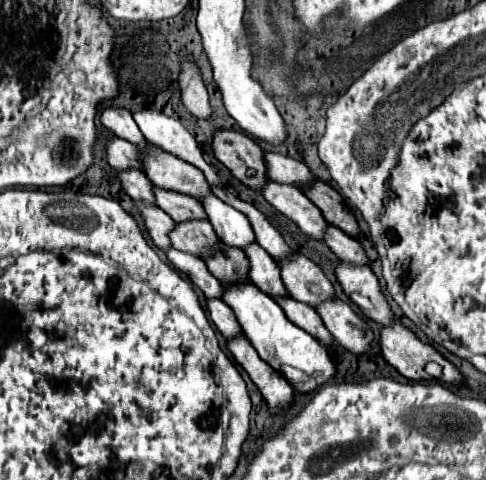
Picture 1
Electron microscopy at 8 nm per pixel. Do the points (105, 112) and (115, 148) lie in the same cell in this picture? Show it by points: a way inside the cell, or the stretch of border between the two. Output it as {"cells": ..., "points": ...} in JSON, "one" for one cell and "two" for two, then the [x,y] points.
{"cells":"two","points":[[101,127],[109,129],[118,137],[121,137],[122,139],[125,139],[126,141],[129,141],[130,143],[139,146]]}

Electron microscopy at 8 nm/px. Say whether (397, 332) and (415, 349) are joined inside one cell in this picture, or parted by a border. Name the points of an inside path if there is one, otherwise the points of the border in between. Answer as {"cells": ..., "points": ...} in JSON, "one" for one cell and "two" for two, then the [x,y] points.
{"cells":"one","points":[[409,337]]}

